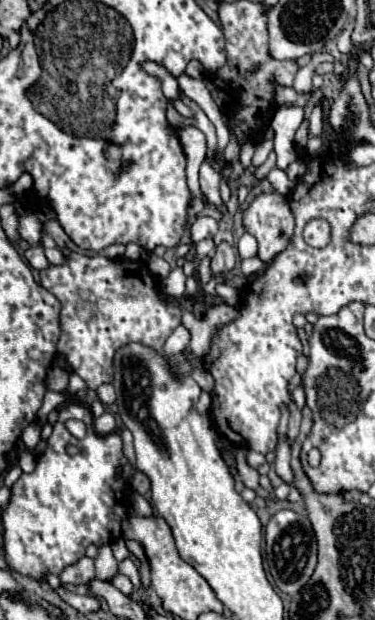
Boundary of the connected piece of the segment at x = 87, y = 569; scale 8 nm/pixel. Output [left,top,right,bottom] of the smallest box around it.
[59,557,95,585]

